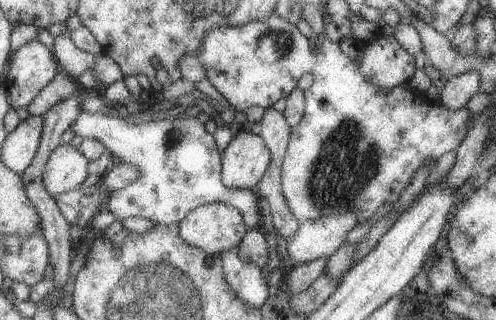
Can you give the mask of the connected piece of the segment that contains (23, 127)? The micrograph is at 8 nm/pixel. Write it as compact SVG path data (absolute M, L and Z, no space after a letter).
M31 115L7 135L1 159L8 168L23 175L32 166L43 143L46 123L46 116Z

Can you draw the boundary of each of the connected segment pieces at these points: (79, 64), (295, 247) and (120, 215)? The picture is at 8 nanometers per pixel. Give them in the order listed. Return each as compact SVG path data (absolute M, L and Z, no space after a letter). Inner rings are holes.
M63 34L57 36L55 53L63 70L66 70L76 79L86 70L95 70L96 55L82 50L72 37Z
M356 210L303 221L296 234L287 240L288 258L296 267L320 256L330 257L345 243L348 233L358 222Z
M82 111L74 123L74 131L84 139L98 138L104 141L112 156L136 166L140 172L136 182L122 191L114 192L109 202L108 209L118 220L137 216L155 224L170 225L179 223L196 207L220 202L239 209L248 223L248 230L260 224L258 198L254 196L254 189L232 189L223 184L222 152L215 137L206 131L196 115L157 121L145 118L140 124L132 124L121 116Z

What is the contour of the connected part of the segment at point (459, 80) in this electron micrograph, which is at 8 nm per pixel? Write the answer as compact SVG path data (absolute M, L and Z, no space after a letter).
M476 71L466 72L447 79L444 89L440 92L440 101L444 108L455 111L464 107L479 91L480 74Z

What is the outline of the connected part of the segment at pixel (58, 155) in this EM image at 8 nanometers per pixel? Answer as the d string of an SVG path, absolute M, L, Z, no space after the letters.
M62 143L52 154L45 172L45 183L53 196L80 189L90 176L90 159L80 148Z

